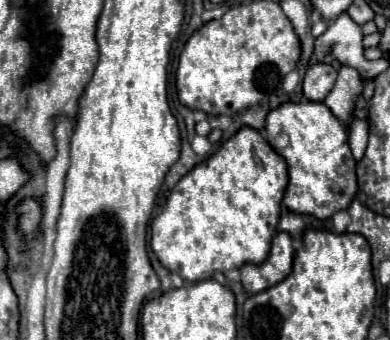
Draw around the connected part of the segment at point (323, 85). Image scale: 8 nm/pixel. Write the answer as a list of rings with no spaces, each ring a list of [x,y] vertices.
[[[314,64],[304,76],[304,96],[312,102],[322,102],[336,82],[338,72],[328,64]]]

